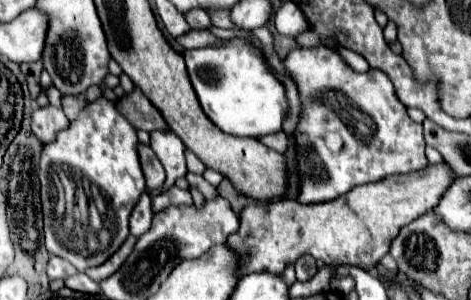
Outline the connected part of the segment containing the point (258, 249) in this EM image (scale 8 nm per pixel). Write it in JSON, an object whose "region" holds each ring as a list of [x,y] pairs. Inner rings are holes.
{"region":[[[439,163],[407,175],[393,175],[379,183],[356,186],[329,203],[301,205],[295,199],[283,199],[249,205],[241,211],[239,229],[227,239],[227,245],[235,251],[249,251],[245,263],[253,271],[283,273],[287,263],[311,253],[325,265],[355,265],[373,273],[401,227],[437,207],[453,177],[453,169],[447,163]]]}

